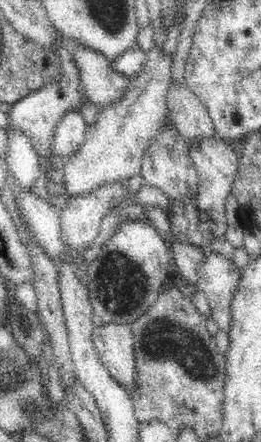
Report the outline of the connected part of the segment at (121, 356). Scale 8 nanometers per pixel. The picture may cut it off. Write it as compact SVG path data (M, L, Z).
M102 324L94 326L92 347L110 375L131 391L132 379L136 377L134 360L134 336L131 324Z

